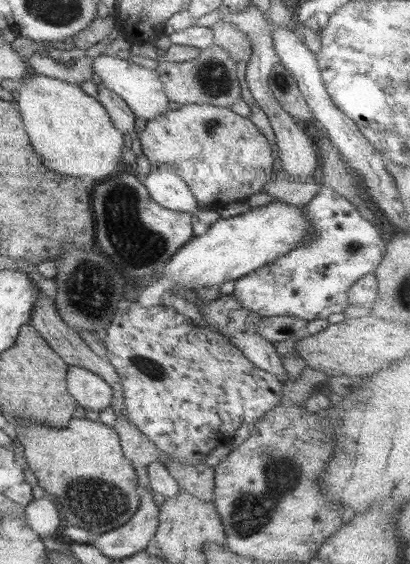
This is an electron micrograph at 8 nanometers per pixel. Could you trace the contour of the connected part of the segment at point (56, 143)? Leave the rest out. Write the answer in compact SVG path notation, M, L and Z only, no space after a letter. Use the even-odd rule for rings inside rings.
M31 71L24 83L19 84L18 91L16 103L24 127L45 168L78 179L87 176L96 183L117 176L125 148L123 133L111 122L106 108L86 94L79 83L71 84Z

